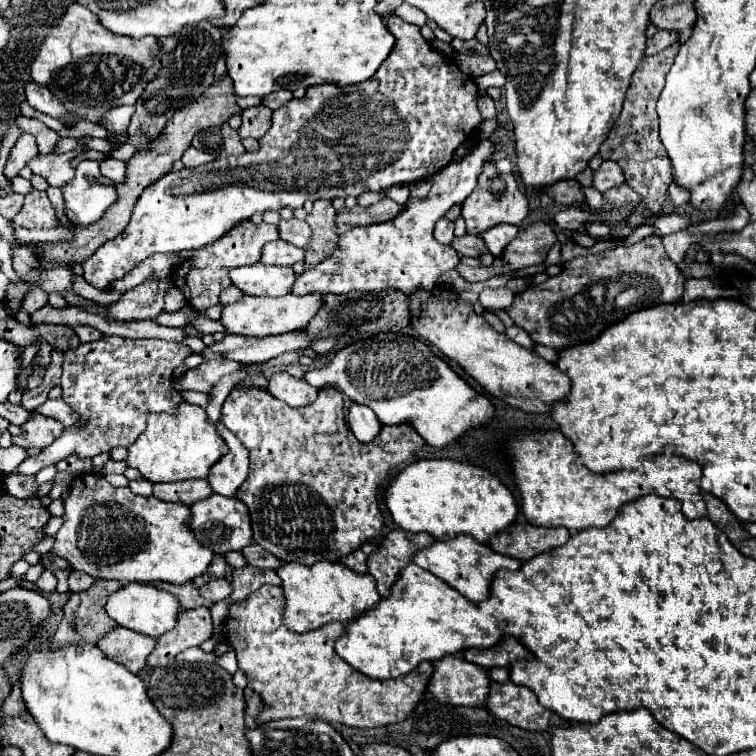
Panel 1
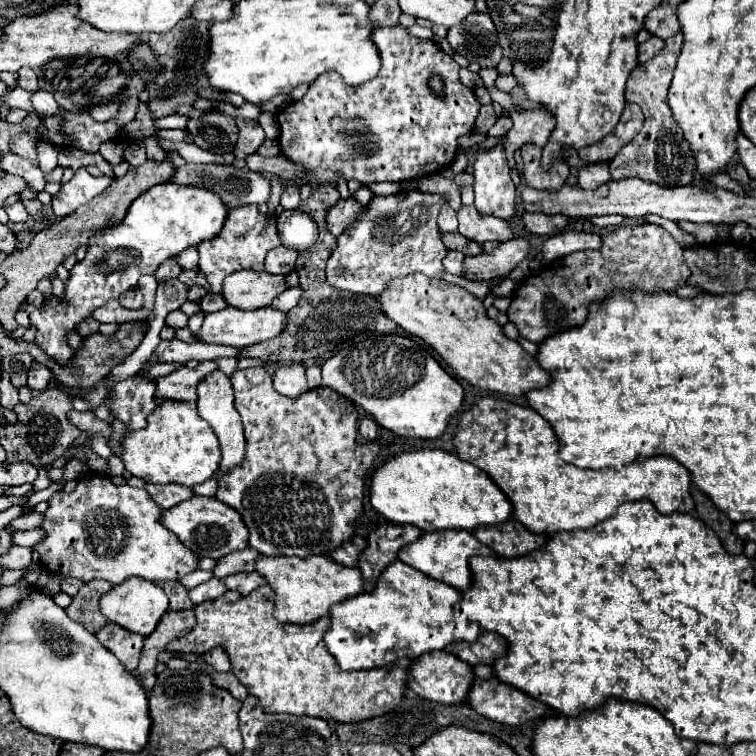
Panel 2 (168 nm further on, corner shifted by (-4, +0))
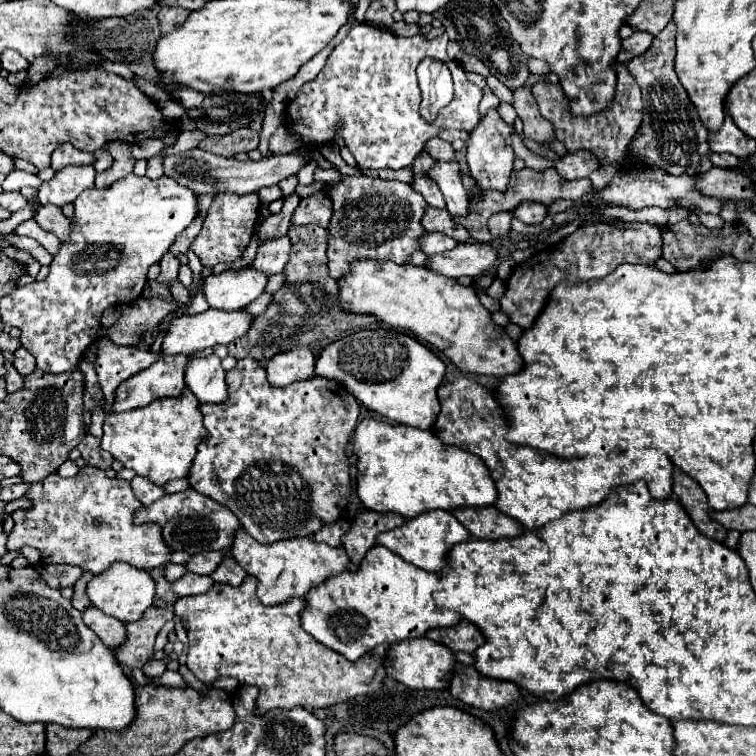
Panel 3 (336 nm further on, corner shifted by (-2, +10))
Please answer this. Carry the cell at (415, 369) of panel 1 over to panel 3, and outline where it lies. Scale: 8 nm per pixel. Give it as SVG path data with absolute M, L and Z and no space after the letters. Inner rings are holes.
M394 329L358 331L324 347L316 361L316 375L342 383L348 393L368 409L388 417L392 423L430 429L440 405L436 389L442 385L446 365L428 347Z

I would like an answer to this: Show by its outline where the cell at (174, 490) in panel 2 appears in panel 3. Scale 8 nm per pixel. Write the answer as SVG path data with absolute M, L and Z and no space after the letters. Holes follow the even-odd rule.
M136 475L132 481L130 481L130 487L136 495L136 499L142 503L142 505L150 505L154 503L156 499L160 499L164 495L164 489L158 487L158 485L152 485L146 477L140 477Z

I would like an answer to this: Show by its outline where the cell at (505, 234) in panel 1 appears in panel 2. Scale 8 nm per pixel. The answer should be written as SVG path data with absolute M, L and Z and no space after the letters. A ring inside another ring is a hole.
M462 205L458 211L458 221L460 221L458 231L476 243L486 243L486 241L504 243L504 241L512 239L512 231L506 221L492 217L492 215L482 217L476 213L474 207Z

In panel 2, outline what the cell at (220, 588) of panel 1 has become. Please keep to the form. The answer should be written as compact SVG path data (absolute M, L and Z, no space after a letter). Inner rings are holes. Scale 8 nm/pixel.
M210 579L210 581L206 581L204 585L198 585L196 589L192 589L190 591L190 599L192 599L192 603L194 605L198 605L198 603L204 603L206 599L216 599L216 597L220 597L220 595L224 595L228 589L226 589L226 585L222 583L222 579Z

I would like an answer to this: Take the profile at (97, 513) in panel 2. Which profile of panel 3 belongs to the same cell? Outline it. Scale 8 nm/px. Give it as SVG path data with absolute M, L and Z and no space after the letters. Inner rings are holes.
M84 465L78 475L68 479L52 473L32 485L26 497L32 501L32 507L12 513L14 529L8 535L6 551L30 545L40 551L44 563L68 563L94 575L106 571L116 561L150 571L166 565L170 559L168 547L160 541L158 525L132 523L134 513L142 505L136 501L130 483L116 477L110 479L98 467Z

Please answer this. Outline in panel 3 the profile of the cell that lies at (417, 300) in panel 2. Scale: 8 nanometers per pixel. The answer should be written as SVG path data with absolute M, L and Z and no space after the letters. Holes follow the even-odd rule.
M354 261L350 269L338 279L338 305L346 313L364 313L374 315L378 321L390 325L392 329L412 331L418 339L438 347L458 369L464 373L478 375L494 375L504 377L510 373L518 373L522 369L522 357L516 349L516 343L504 333L502 327L494 325L490 313L482 307L472 287L460 285L456 279L440 277L424 267L414 265L398 265L394 261Z

